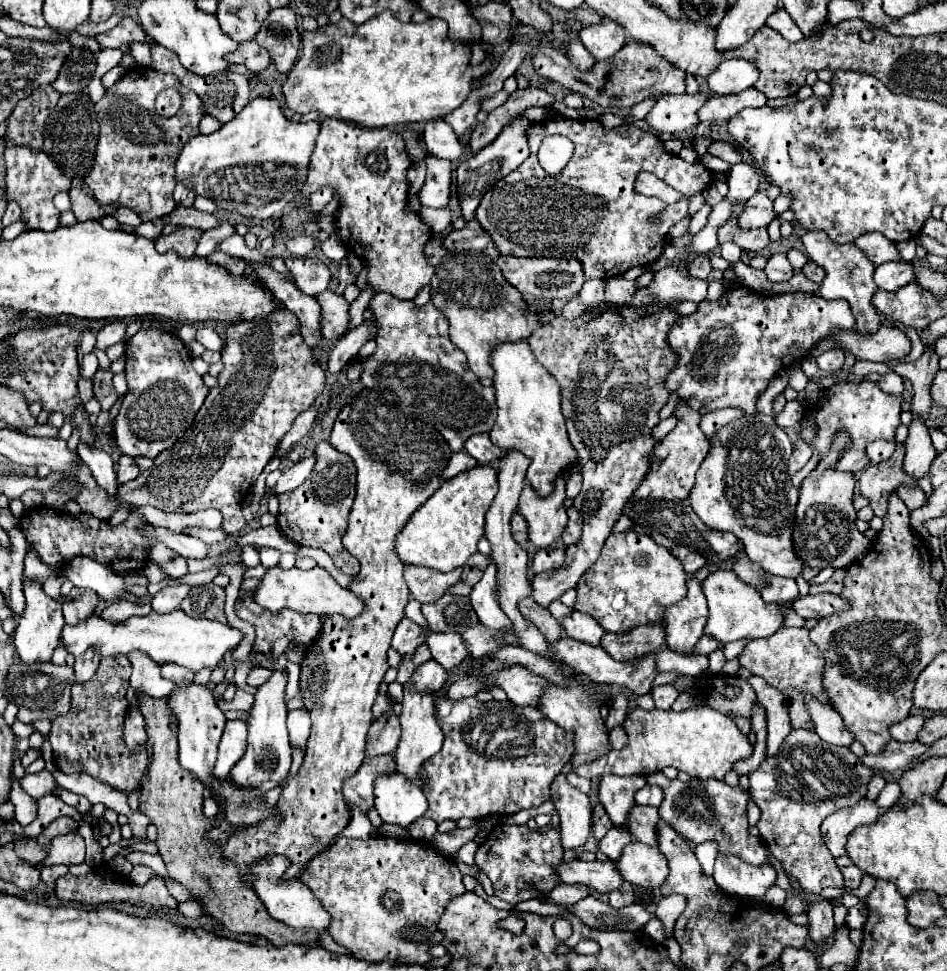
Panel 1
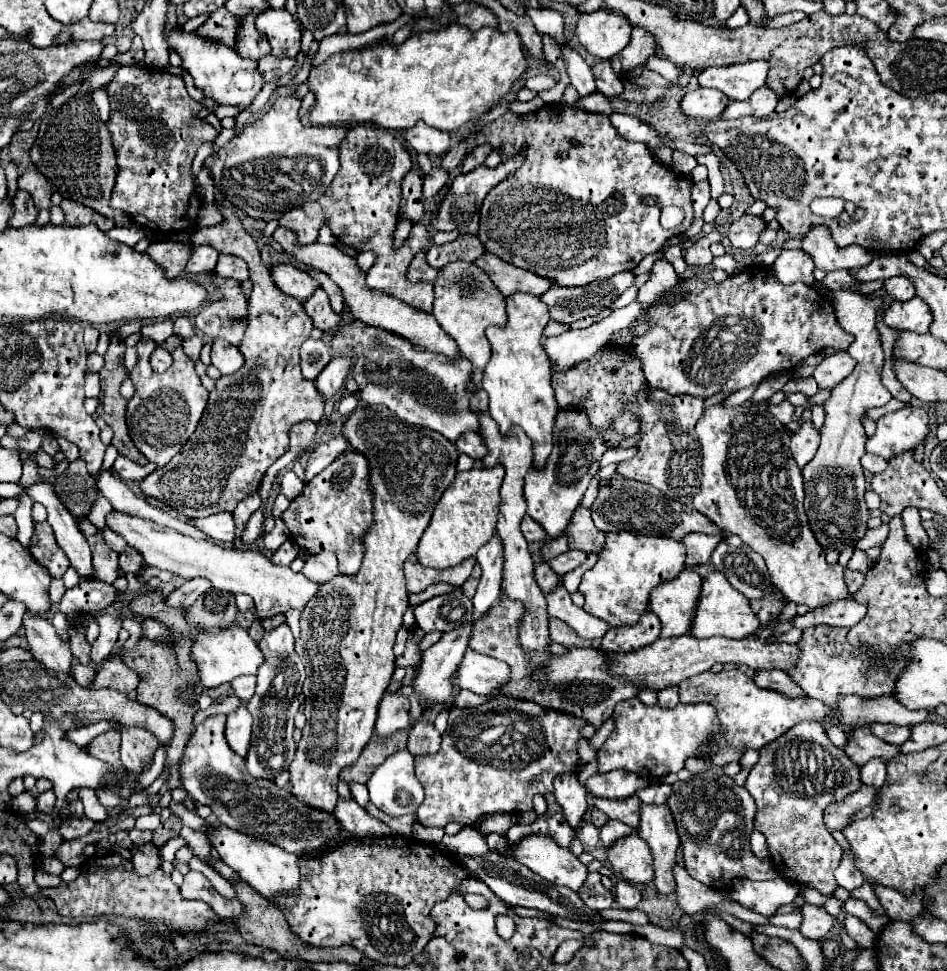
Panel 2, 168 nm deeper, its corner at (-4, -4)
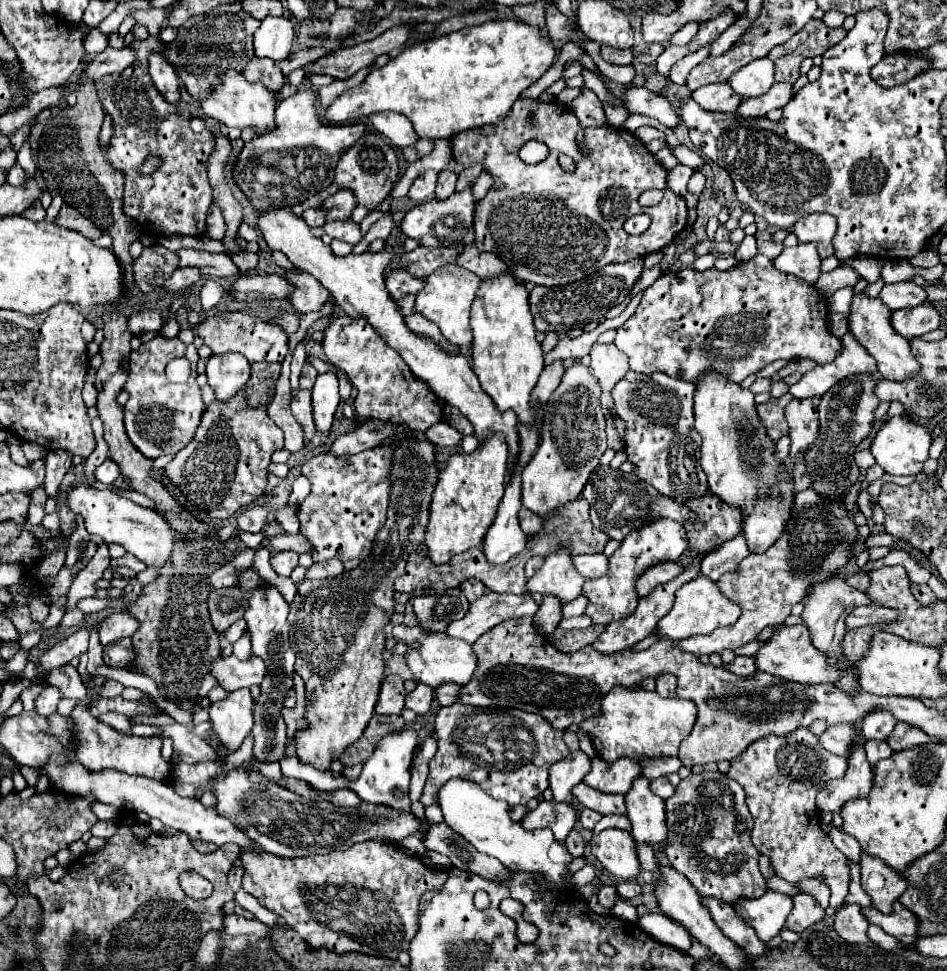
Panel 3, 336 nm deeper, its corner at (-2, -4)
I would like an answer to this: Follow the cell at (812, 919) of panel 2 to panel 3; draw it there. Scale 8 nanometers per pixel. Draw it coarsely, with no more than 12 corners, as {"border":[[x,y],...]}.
{"border":[[808,893],[792,897],[786,927],[802,933],[824,919],[824,909]]}

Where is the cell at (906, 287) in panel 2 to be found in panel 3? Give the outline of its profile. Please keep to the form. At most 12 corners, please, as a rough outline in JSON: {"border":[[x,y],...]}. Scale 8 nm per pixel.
{"border":[[912,281],[888,283],[880,299],[892,309],[926,303],[926,291]]}

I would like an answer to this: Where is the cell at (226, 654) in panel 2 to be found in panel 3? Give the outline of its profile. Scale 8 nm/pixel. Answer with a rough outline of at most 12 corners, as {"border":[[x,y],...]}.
{"border":[[218,657],[210,673],[226,691],[260,685],[264,661]]}

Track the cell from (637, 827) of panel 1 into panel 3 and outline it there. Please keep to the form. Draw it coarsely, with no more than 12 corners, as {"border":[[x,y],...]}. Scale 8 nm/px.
{"border":[[584,783],[574,799],[602,815],[626,811],[624,795],[608,795]]}

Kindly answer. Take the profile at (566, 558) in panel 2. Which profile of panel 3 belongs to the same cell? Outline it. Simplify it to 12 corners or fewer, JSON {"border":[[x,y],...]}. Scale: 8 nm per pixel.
{"border":[[576,555],[574,567],[584,577],[602,577],[608,571],[608,557]]}

